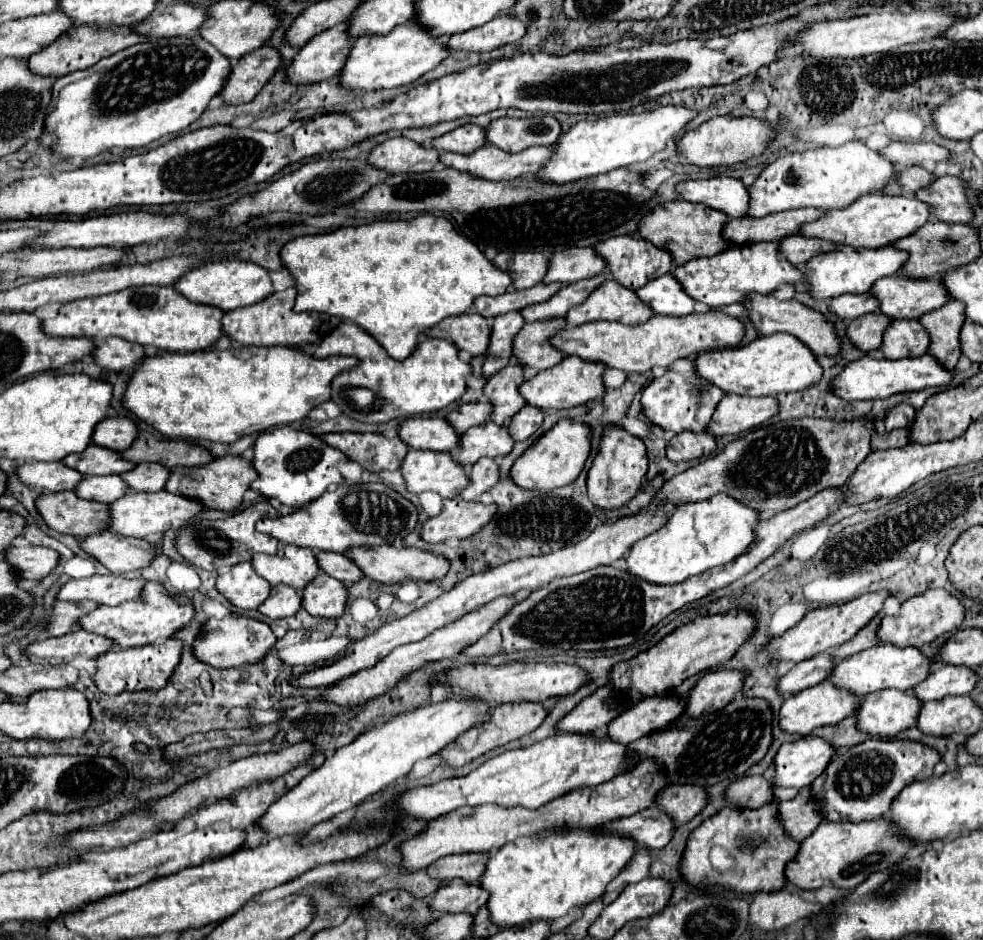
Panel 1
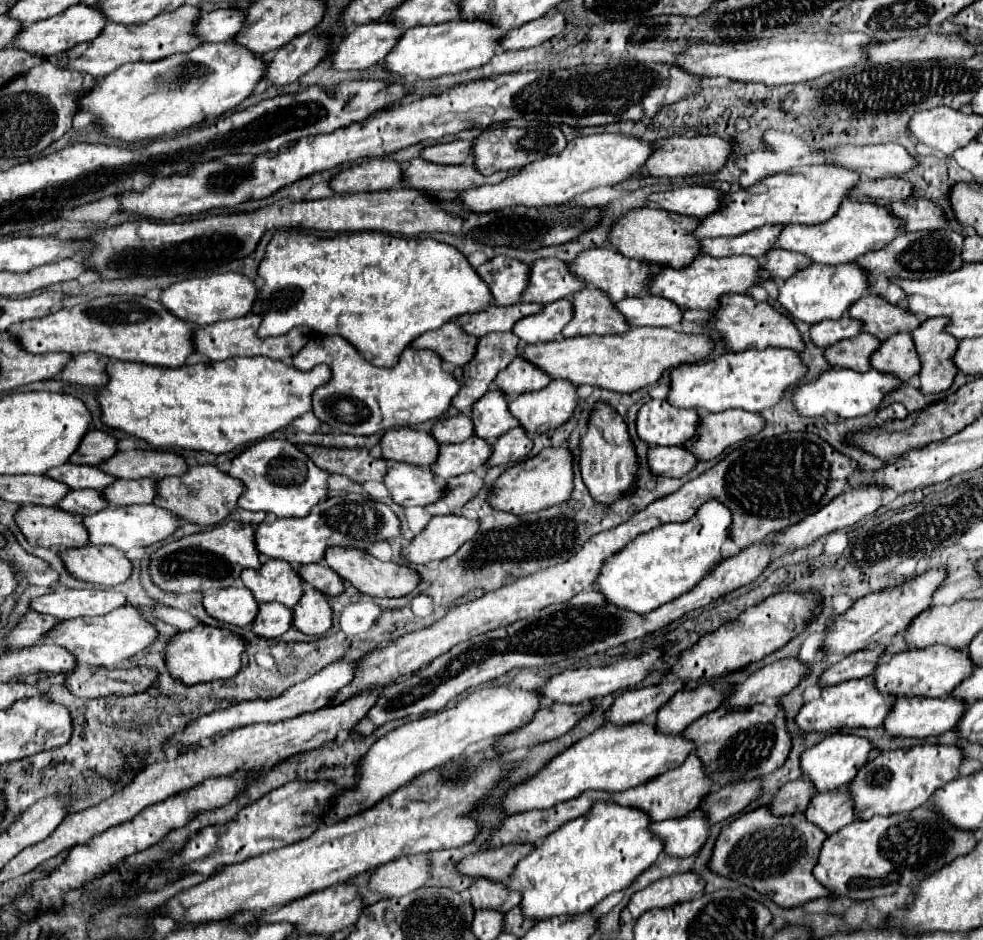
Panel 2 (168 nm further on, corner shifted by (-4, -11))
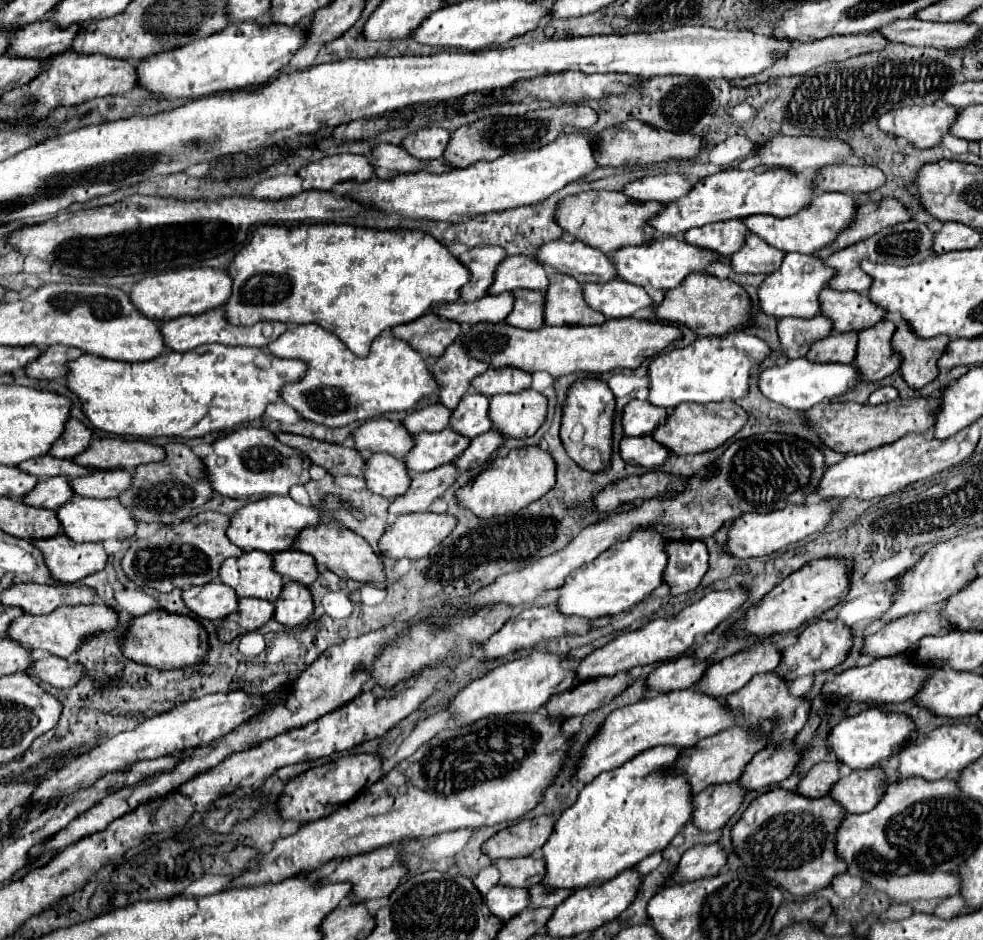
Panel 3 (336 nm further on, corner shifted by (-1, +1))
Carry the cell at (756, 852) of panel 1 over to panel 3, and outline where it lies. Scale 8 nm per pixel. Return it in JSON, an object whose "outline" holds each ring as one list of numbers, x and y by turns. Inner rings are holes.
{"outline":[[774,788,756,798,732,828,734,852,746,866,754,866,794,896,808,896,830,886,832,878,848,868,836,856,836,830,844,818,846,810,830,796,806,798,798,792]]}

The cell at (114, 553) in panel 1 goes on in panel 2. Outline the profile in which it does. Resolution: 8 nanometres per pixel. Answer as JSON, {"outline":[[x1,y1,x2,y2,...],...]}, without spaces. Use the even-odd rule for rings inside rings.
{"outline":[[87,544,83,548,63,550,61,558,67,570,85,582,117,586,133,574,133,562,117,548,95,548]]}

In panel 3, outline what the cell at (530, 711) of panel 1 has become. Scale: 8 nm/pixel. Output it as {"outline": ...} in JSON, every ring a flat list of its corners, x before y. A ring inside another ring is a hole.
{"outline":[[616,672,614,676,600,676,588,682,576,684,576,688,562,692,560,696,552,696,552,700,544,706,552,716,584,716,588,712,598,710,608,704,614,696,624,692,632,684,630,672]]}

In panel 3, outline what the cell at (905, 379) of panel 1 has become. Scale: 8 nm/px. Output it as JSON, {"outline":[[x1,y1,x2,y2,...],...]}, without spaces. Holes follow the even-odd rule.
{"outline":[[796,358,796,360,788,360,782,366,774,366,774,368,764,368,758,376,758,390,772,402,778,402,790,410,808,410,816,404,820,404,822,400,832,400,836,396,846,394,852,388,852,382,858,382,858,372,854,366,850,364,814,364,808,362,806,358]]}

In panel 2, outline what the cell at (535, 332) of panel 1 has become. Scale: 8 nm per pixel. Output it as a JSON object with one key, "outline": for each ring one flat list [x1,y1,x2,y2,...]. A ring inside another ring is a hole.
{"outline":[[517,356,505,370,501,370,495,378,495,384,505,394,523,394,523,392,535,392,545,388,551,382,551,376,547,376,541,368,535,368,529,360,523,356]]}

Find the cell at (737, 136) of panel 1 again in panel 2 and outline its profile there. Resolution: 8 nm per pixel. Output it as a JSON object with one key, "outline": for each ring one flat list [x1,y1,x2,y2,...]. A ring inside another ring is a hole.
{"outline":[[693,136,693,138,667,138,663,142,653,142,659,152,655,152,655,156,651,156,651,160,647,160,645,174,651,176,695,176,695,174,717,174,725,162,729,160,729,156,735,150,735,140,733,138,721,138,721,136]]}

